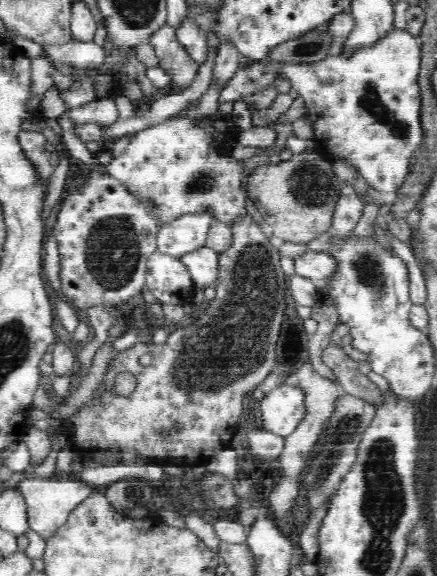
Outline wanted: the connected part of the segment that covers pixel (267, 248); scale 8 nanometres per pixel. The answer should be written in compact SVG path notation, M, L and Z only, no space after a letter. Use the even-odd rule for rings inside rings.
M247 216L246 220L238 220L230 228L232 244L228 250L218 253L215 298L205 302L187 323L172 332L166 344L139 343L120 352L95 391L93 400L84 403L69 418L62 419L61 432L70 438L68 444L74 448L75 455L82 458L83 465L110 464L110 458L144 454L160 462L186 462L192 466L187 469L194 470L198 469L196 462L202 464L202 460L210 459L218 451L231 448L244 410L244 397L268 378L277 364L275 350L287 307L288 276L280 268L281 254L273 246L265 227ZM145 354L152 355L150 366L140 364L140 358ZM122 373L136 377L136 389L128 396L112 392L116 377ZM176 423L181 424L180 429L175 427Z

